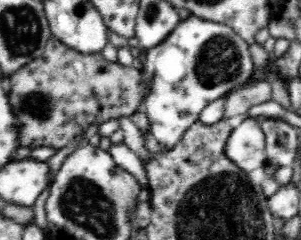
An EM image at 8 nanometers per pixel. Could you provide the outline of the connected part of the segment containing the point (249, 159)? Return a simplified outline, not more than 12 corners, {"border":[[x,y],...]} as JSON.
{"border":[[248,114],[230,131],[225,157],[246,173],[266,160],[265,132]]}

